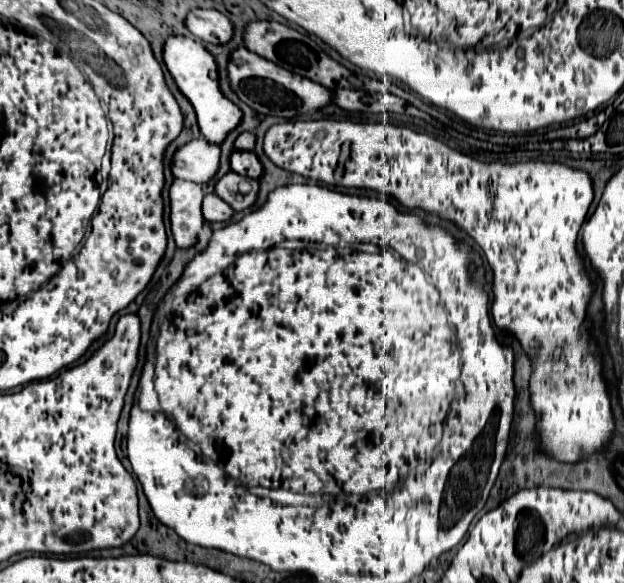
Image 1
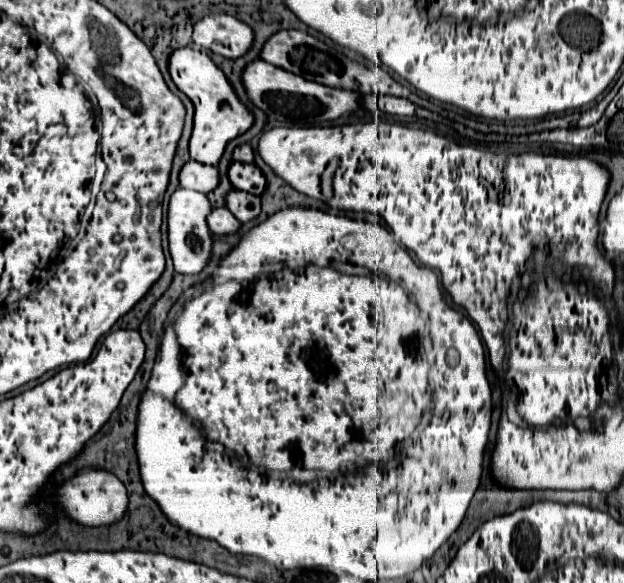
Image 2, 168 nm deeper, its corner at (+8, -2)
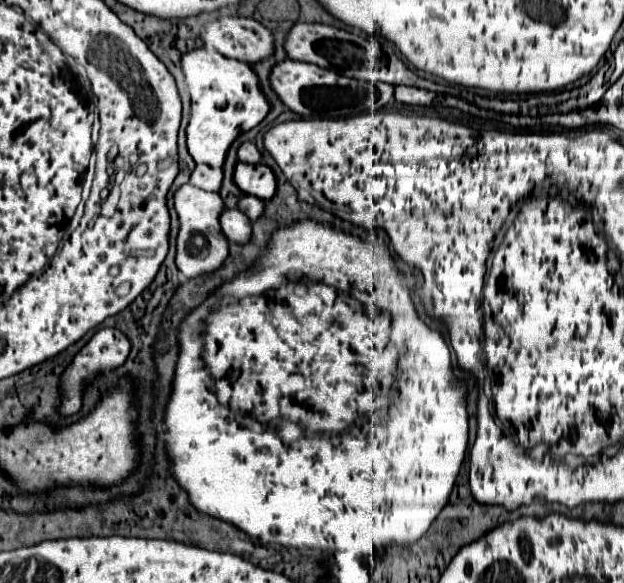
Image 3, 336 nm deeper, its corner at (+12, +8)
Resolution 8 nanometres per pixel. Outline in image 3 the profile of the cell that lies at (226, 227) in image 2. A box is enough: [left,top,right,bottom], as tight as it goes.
[220,210,252,244]

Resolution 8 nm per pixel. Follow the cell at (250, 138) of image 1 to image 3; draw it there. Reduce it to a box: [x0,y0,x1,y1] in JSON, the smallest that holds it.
[238,142,262,164]

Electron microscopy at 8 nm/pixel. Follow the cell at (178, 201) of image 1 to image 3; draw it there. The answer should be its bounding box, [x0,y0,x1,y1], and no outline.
[174,184,230,278]

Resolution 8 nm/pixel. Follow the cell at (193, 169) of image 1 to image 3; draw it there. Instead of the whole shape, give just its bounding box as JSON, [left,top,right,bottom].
[190,164,222,192]

